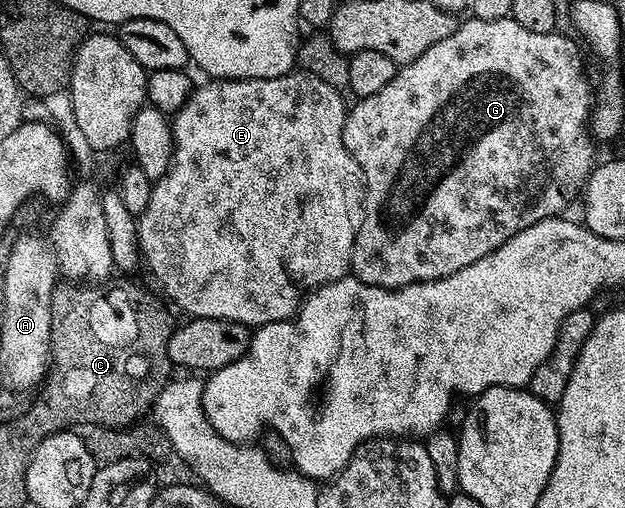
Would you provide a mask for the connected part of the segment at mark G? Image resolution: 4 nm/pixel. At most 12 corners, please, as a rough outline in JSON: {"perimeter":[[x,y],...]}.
{"perimeter":[[469,16],[343,144],[352,277],[433,282],[593,172],[576,44]]}

